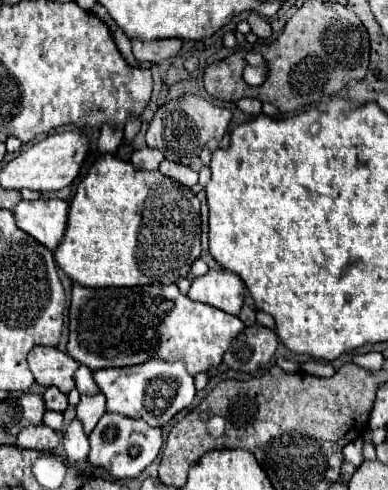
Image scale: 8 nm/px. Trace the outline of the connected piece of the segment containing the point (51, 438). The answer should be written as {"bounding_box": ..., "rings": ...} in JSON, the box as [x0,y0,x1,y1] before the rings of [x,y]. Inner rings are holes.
{"bounding_box":[18,425,60,451],"rings":[[[30,425],[20,431],[18,447],[20,449],[38,449],[38,451],[52,451],[60,443],[60,433],[50,429],[48,425]]]}

